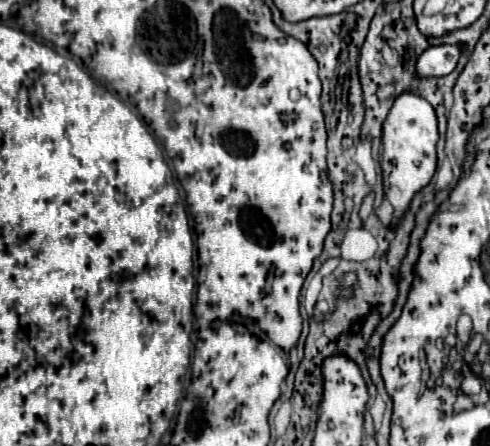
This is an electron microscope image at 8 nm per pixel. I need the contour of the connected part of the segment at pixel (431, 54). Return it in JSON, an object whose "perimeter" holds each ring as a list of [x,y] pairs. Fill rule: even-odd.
{"perimeter":[[[430,46],[416,62],[416,75],[440,77],[452,72],[458,64],[460,48],[458,46]]]}

